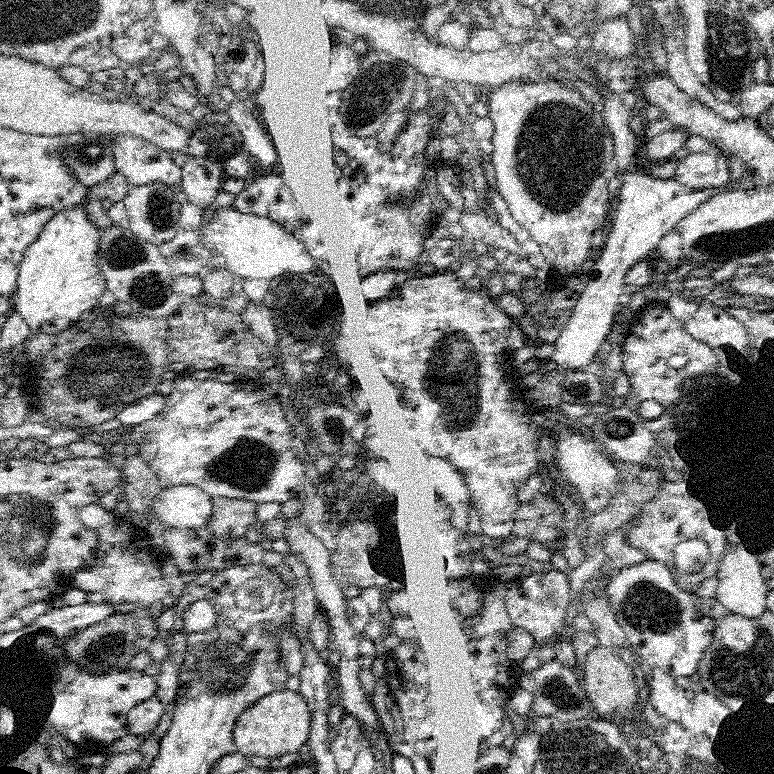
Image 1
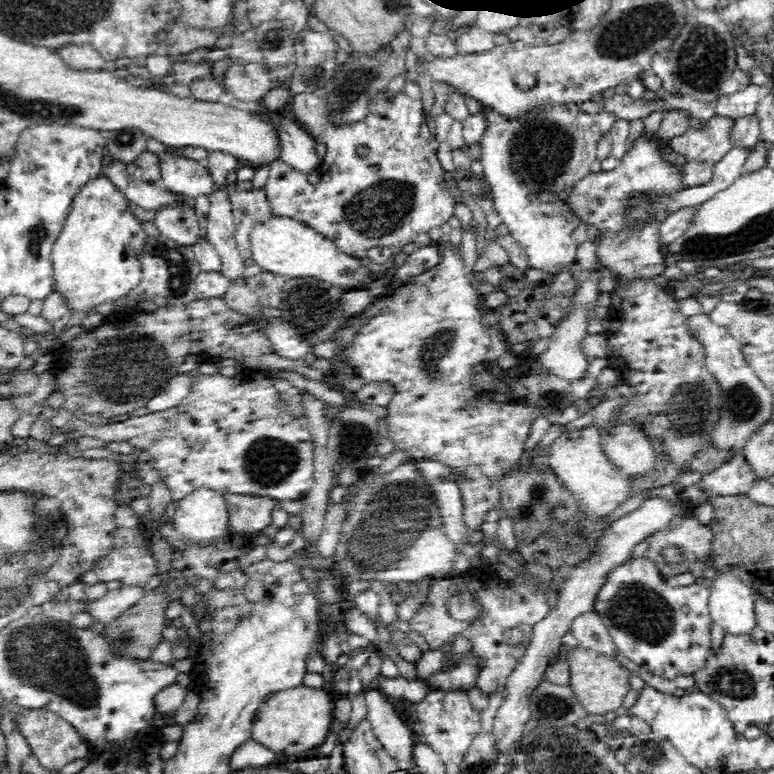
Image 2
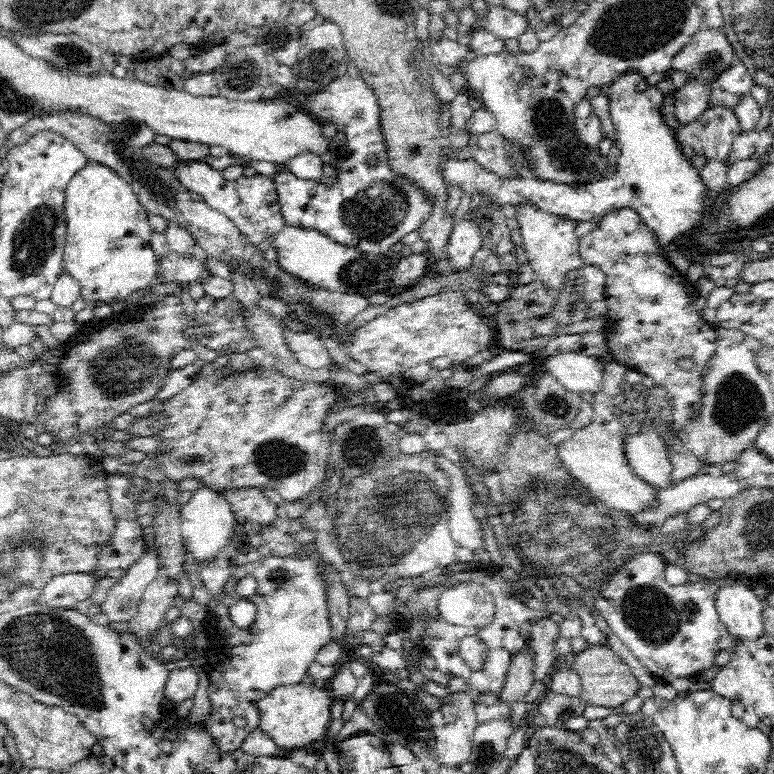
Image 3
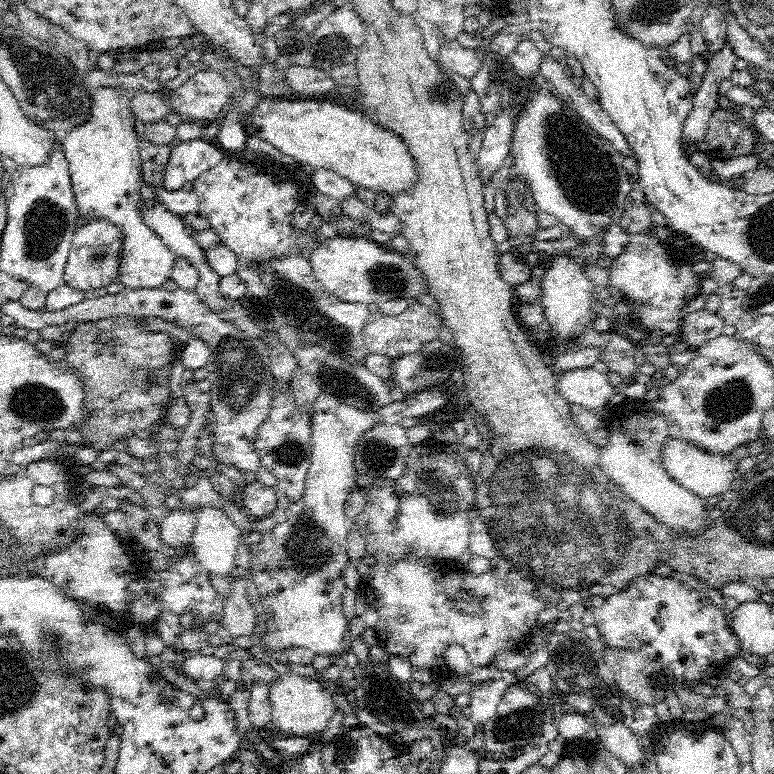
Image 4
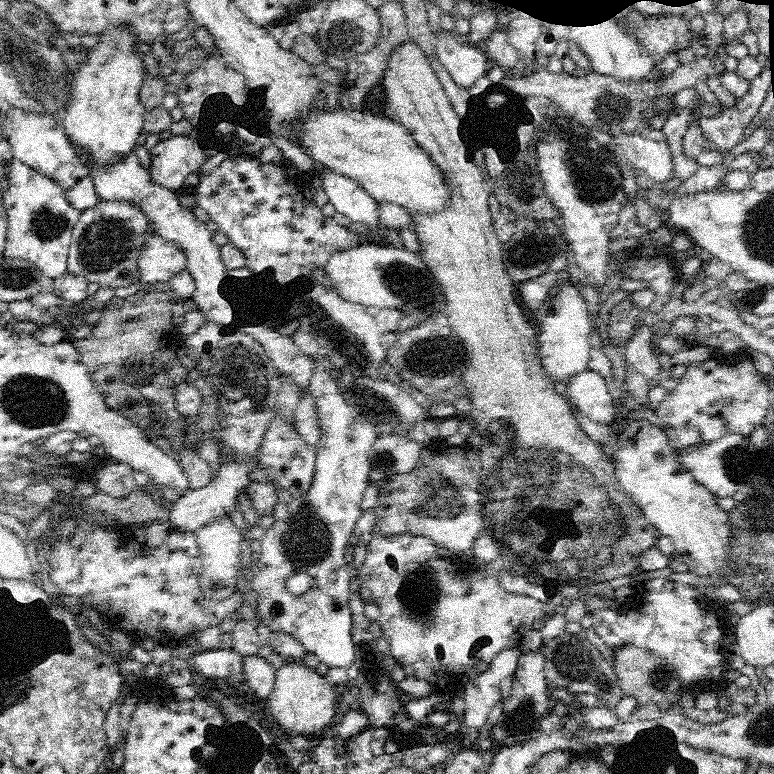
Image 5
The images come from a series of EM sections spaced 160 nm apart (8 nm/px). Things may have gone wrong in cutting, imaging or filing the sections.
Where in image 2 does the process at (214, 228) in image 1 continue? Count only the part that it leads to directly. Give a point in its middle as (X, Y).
(284, 247)

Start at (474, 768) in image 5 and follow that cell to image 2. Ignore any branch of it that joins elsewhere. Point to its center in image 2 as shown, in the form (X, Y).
(450, 724)

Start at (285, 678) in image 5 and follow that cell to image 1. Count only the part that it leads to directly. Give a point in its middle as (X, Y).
(280, 724)

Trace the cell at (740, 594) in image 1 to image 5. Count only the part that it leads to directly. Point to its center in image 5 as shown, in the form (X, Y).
(761, 636)

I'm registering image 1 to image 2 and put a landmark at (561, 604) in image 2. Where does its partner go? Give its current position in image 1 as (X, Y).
(580, 600)

